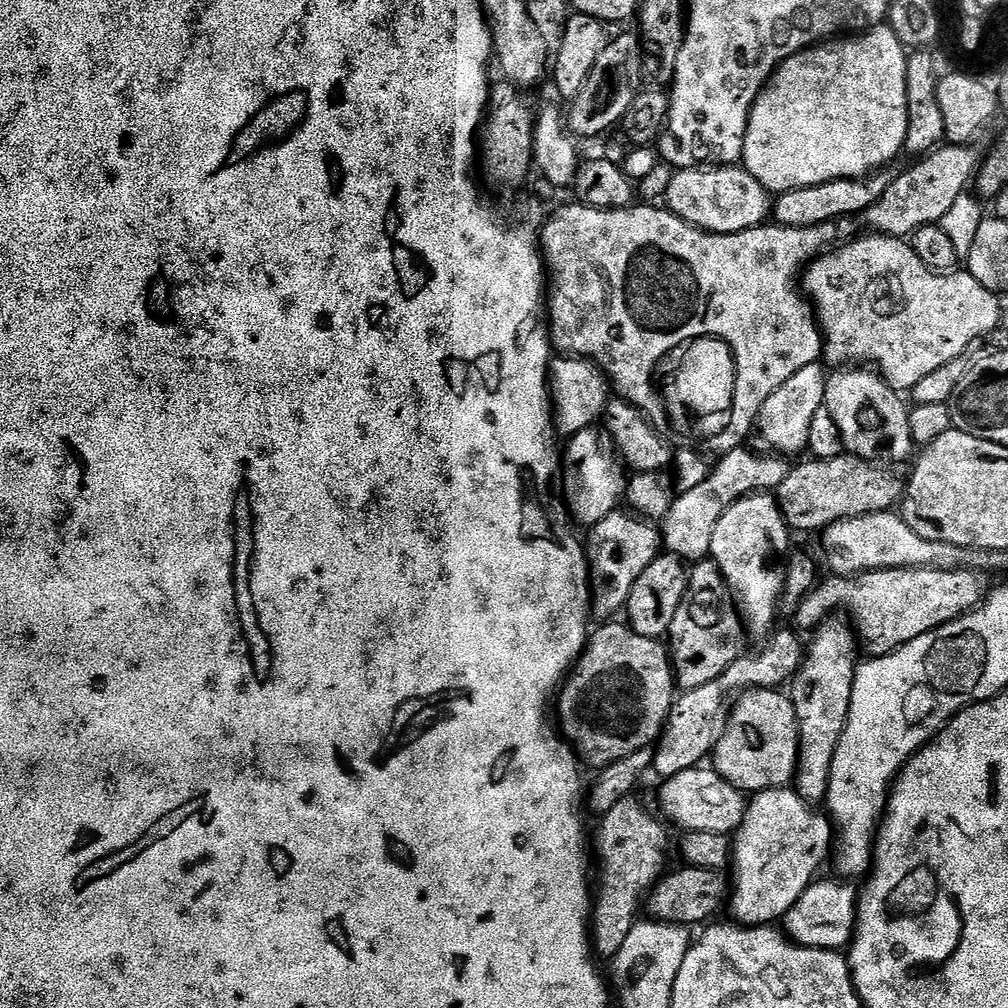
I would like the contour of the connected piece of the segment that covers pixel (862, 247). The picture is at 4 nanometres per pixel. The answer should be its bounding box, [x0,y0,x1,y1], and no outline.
[802,235,1001,394]

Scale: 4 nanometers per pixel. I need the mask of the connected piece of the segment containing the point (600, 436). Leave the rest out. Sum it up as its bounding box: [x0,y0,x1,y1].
[562,426,625,526]

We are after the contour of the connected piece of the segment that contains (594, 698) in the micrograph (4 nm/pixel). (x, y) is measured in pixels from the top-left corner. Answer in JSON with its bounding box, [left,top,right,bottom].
[554,622,678,770]

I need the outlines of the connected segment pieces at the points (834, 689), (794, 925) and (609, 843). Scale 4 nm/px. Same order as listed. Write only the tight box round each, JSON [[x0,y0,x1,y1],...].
[[790,618,858,806],[782,879,858,950],[590,795,674,958]]

